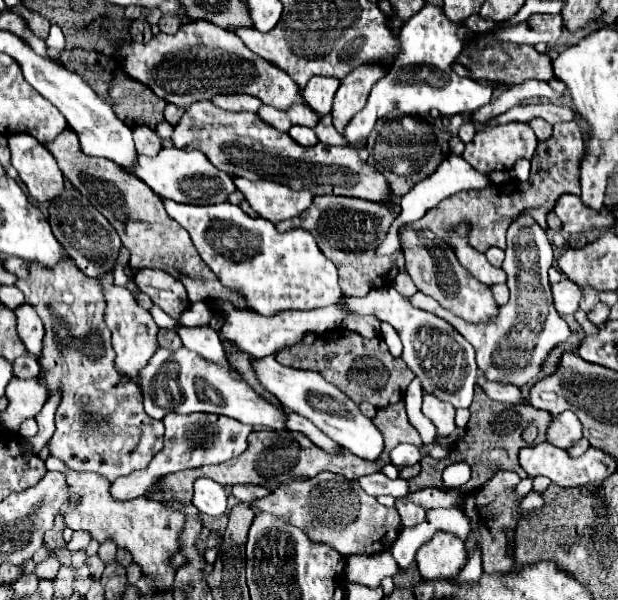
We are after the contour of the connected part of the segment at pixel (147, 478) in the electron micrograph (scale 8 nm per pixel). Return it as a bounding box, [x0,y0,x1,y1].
[111,414,253,500]

